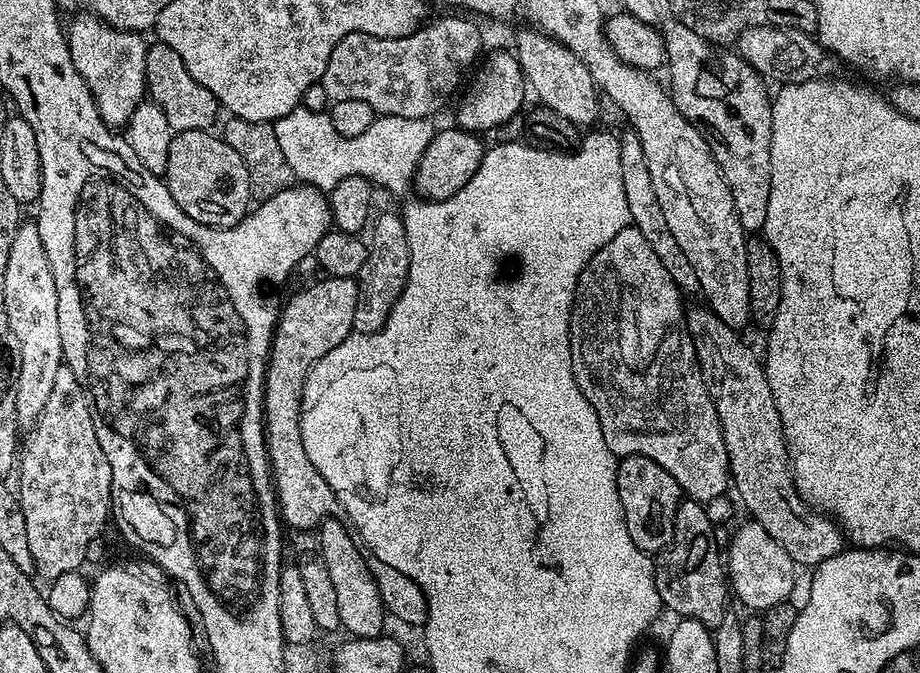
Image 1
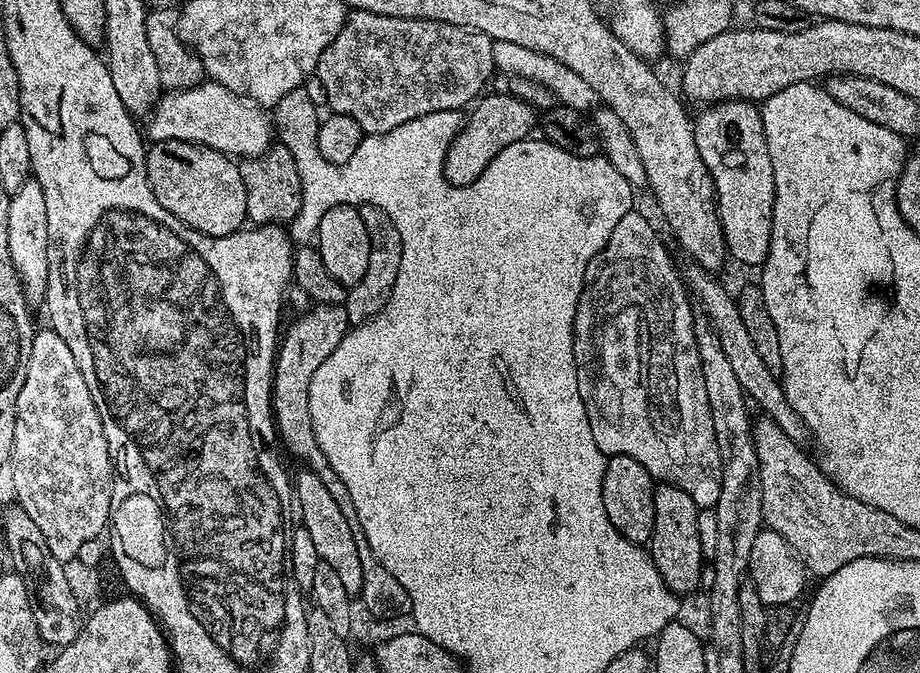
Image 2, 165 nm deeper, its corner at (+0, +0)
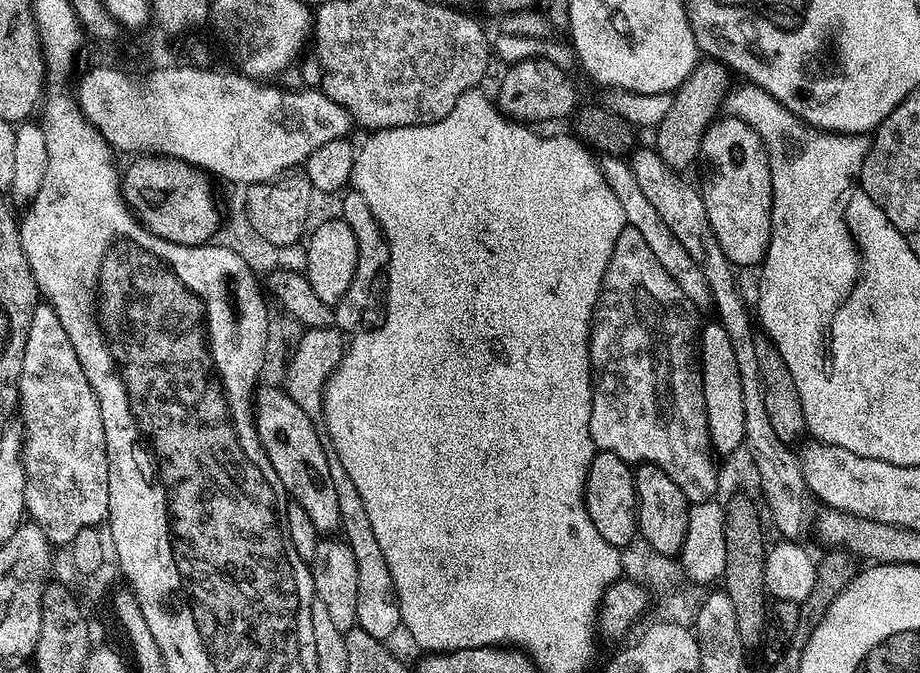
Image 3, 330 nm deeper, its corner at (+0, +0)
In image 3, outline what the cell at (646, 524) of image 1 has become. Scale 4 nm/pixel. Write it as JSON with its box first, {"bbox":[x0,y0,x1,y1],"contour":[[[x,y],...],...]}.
{"bbox":[584,451,638,550],"contour":[[[597,451],[590,462],[590,470],[584,487],[584,505],[590,514],[590,522],[610,542],[613,550],[621,550],[638,536],[636,523],[636,477],[631,463],[613,452]]]}

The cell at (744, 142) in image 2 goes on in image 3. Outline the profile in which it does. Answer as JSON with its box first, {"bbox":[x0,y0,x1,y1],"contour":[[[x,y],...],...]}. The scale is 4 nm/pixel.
{"bbox":[700,114,772,269],"contour":[[[724,114],[704,131],[700,154],[703,163],[712,167],[702,195],[722,254],[737,269],[763,265],[772,233],[772,179],[762,138],[744,120]]]}

